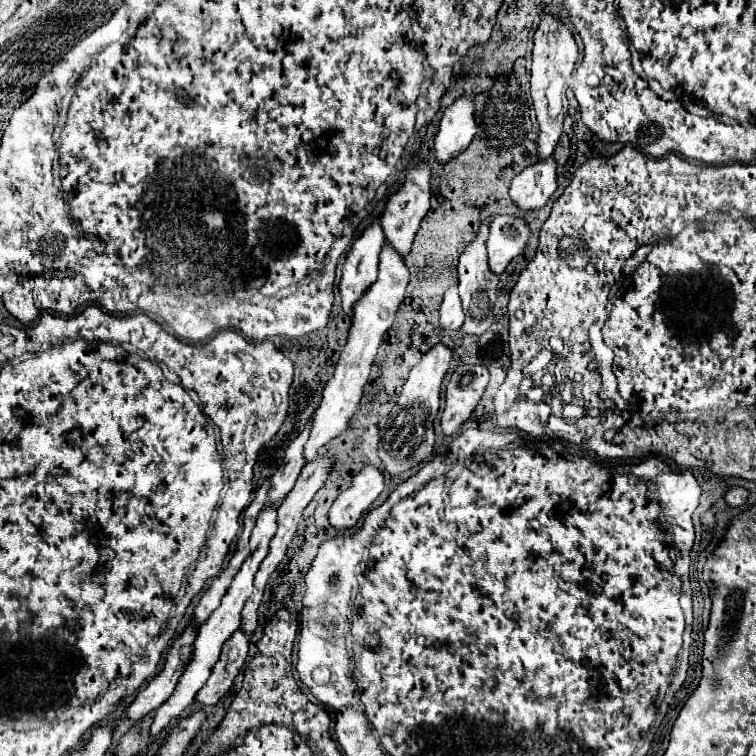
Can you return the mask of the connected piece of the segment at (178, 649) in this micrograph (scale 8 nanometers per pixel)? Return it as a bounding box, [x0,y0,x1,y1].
[126,620,198,720]

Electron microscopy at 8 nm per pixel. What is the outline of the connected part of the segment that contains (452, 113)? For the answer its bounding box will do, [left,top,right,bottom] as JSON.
[434,96,476,164]

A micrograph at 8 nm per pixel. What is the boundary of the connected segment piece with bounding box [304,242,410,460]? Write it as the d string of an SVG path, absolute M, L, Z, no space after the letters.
M384 242L382 252L380 252L378 280L352 306L348 340L346 340L346 346L340 352L340 358L336 362L334 376L324 386L322 404L318 406L318 410L314 414L312 436L308 438L308 444L306 444L306 450L304 450L306 460L312 460L312 456L316 456L318 450L324 444L328 444L332 438L336 438L342 430L348 428L348 422L350 422L352 414L356 412L356 408L360 404L362 390L364 390L364 384L366 384L366 380L370 376L370 366L372 366L372 362L376 358L380 340L386 334L386 330L392 326L394 314L396 314L400 302L404 300L404 292L406 292L408 280L410 280L410 274L408 274L408 268L404 264L404 258L392 248L390 242Z

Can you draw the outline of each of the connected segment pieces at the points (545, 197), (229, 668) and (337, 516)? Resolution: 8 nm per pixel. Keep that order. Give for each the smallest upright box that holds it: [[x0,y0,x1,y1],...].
[[510,156,556,212],[196,628,250,706],[330,466,384,530]]

